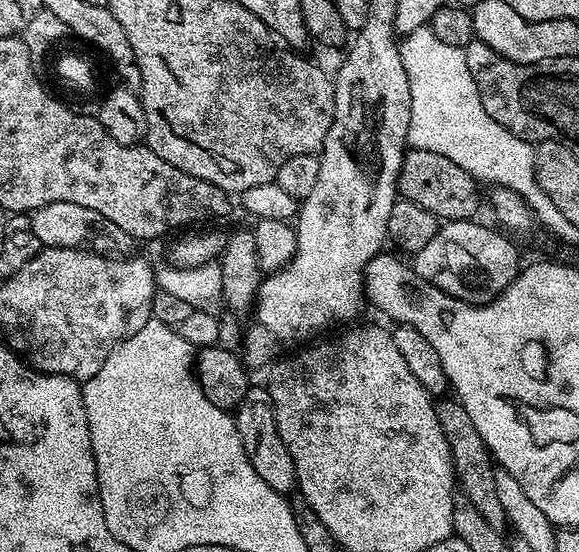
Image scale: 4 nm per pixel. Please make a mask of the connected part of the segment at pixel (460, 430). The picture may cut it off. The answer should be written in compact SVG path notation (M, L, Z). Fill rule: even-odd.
M456 398L438 399L436 406L439 426L443 426L443 438L447 438L447 446L451 450L453 475L459 485L460 495L462 492L465 495L462 497L467 503L475 506L475 510L479 510L479 514L483 514L483 518L487 518L491 526L504 529L507 521L495 491L495 474L497 473L495 461L489 452L489 447L483 442L479 430L475 430L475 422L471 422L471 414L467 414L461 401Z

